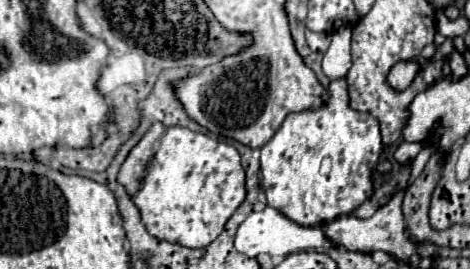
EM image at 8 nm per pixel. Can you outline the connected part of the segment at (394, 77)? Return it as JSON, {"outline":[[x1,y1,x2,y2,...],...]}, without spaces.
{"outline":[[401,61,401,63,393,65,393,69,387,75,387,81,395,89,405,89,405,87,411,85,413,77,417,75,417,71,419,71,419,63,415,63,415,61]]}

